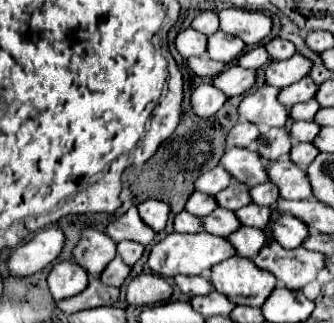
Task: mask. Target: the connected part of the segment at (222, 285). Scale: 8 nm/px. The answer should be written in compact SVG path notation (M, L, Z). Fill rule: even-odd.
M228 258L212 268L210 280L214 290L226 294L234 304L262 306L276 288L276 278L260 270L250 258Z

